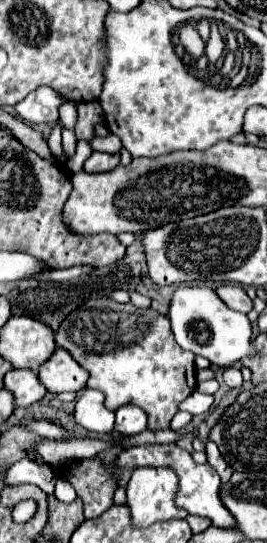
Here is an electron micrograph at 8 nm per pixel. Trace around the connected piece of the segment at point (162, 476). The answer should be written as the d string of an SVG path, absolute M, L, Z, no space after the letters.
M143 466L133 470L131 480L127 484L127 506L131 508L135 526L149 526L153 522L167 520L167 518L185 518L189 512L175 504L177 490L179 490L179 478L169 466L161 466L161 468Z

